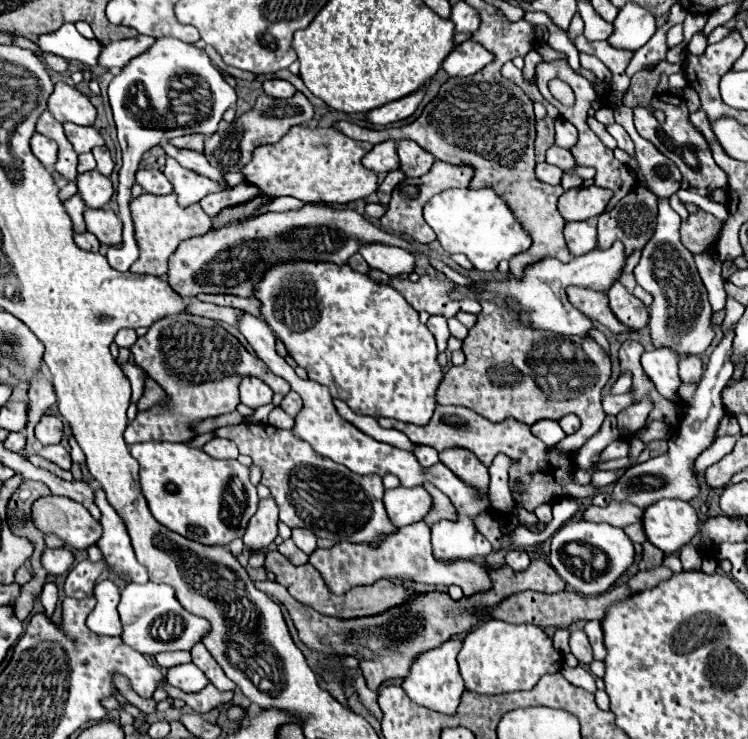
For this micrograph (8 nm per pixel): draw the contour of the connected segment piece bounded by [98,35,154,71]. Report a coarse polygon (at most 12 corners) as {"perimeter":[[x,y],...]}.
{"perimeter":[[152,37],[102,45],[98,65],[108,71],[122,69],[142,55]]}

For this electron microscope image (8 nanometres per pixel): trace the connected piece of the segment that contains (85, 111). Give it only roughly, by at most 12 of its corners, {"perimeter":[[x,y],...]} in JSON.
{"perimeter":[[66,83],[54,85],[48,109],[60,123],[92,125],[90,99]]}

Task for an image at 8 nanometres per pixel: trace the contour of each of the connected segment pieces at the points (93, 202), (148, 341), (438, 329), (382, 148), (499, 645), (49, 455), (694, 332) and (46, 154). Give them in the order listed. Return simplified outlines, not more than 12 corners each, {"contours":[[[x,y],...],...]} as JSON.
{"contours":[[[96,169],[78,175],[80,197],[100,209],[114,193]],[[158,319],[130,351],[168,393],[136,415],[128,445],[186,443],[238,407],[242,377],[272,375],[220,323]],[[430,317],[426,327],[438,343],[446,349],[450,331],[444,317]],[[384,141],[364,155],[376,173],[398,169],[396,143]],[[486,619],[458,653],[466,689],[532,689],[562,653],[536,625]],[[48,445],[38,451],[62,469],[72,467],[64,445]],[[678,213],[658,225],[634,269],[648,291],[650,337],[678,357],[704,353],[712,307]],[[34,133],[32,151],[48,169],[54,167],[58,145]]]}

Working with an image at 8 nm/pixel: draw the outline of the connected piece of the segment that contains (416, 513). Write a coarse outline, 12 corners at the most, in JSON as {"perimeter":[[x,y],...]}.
{"perimeter":[[420,487],[388,489],[384,505],[396,527],[422,521],[432,509]]}

